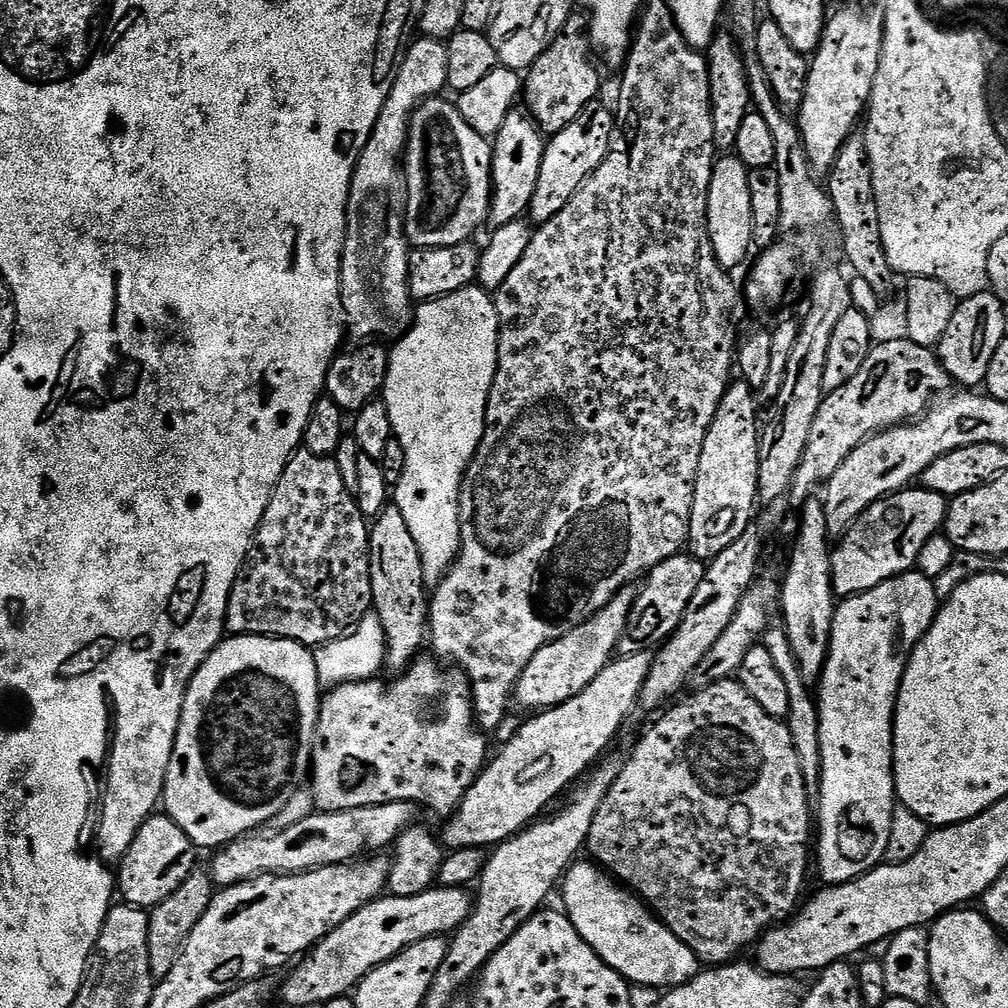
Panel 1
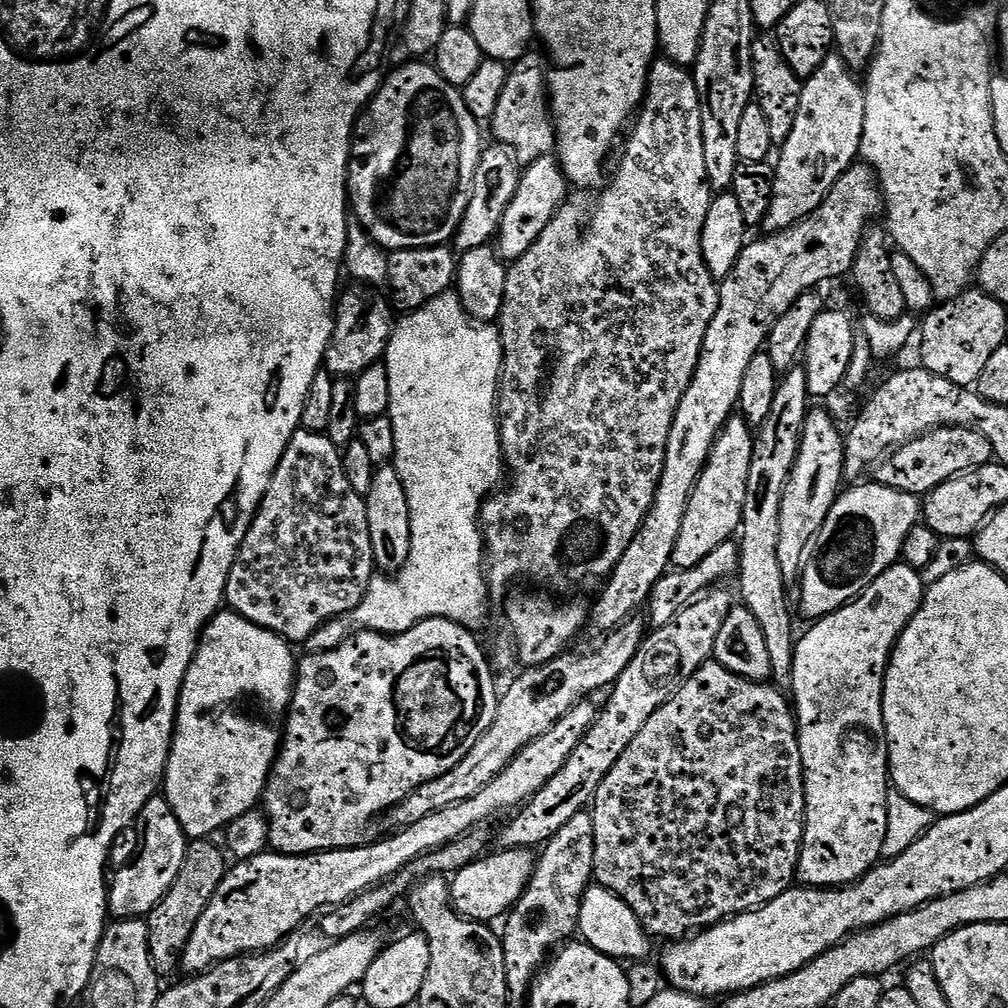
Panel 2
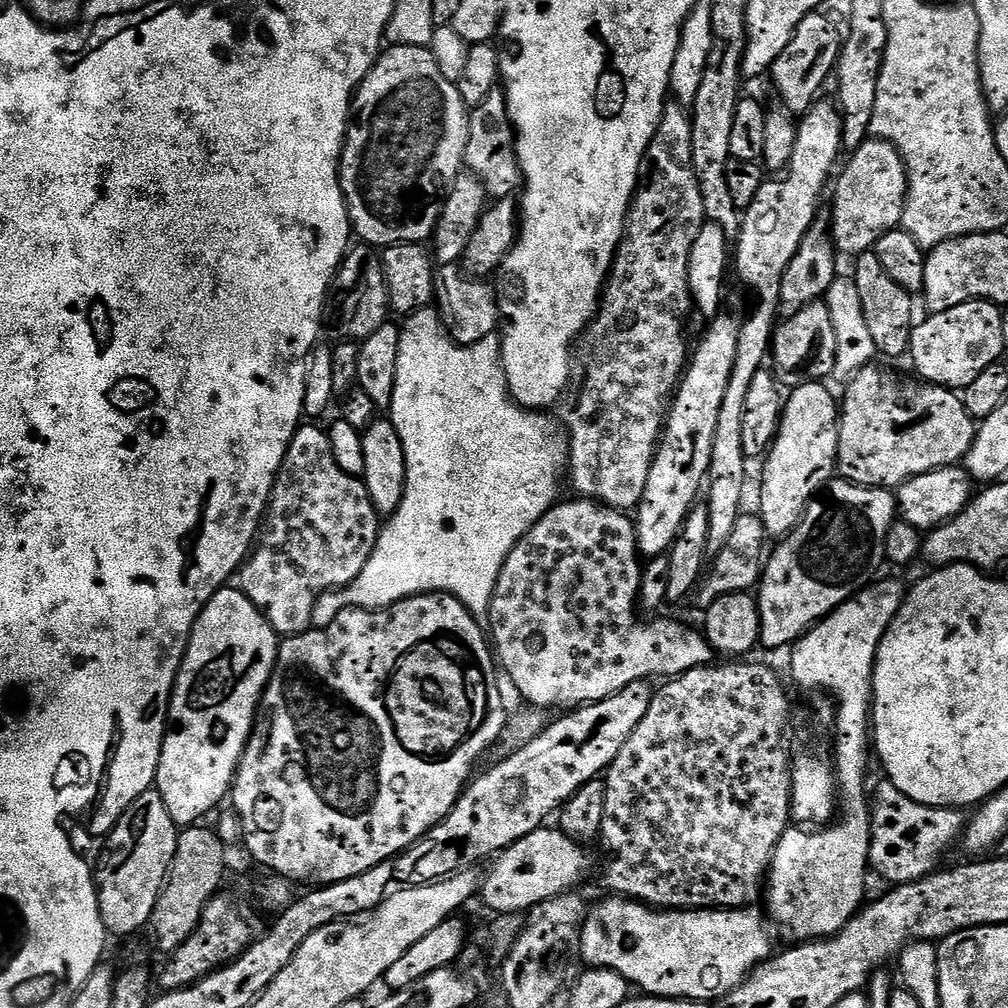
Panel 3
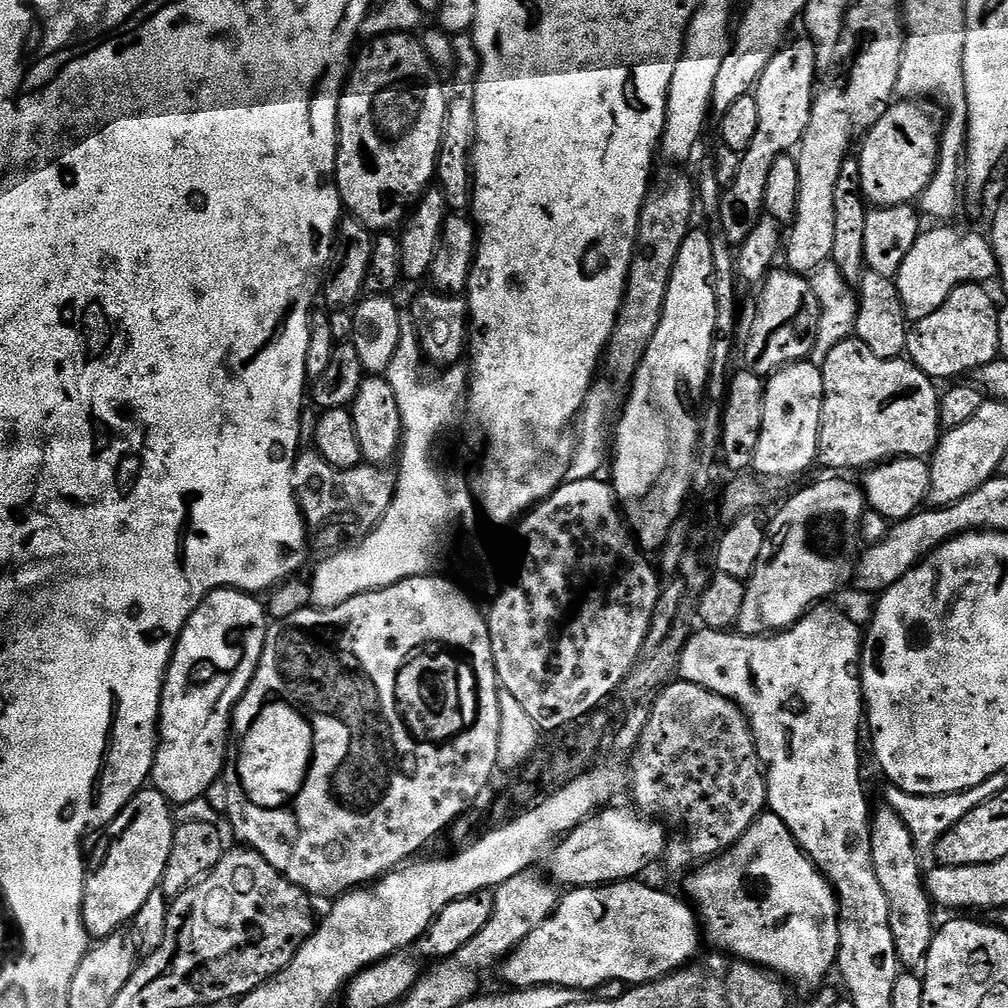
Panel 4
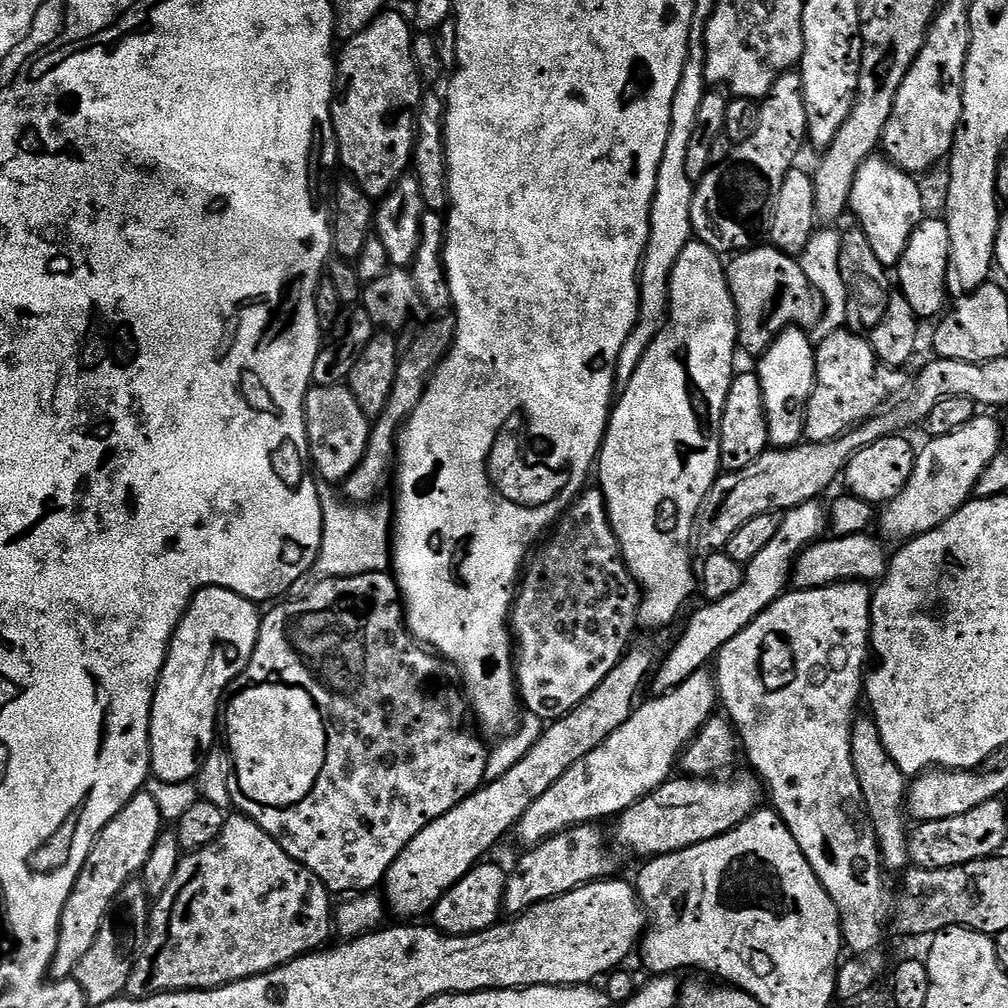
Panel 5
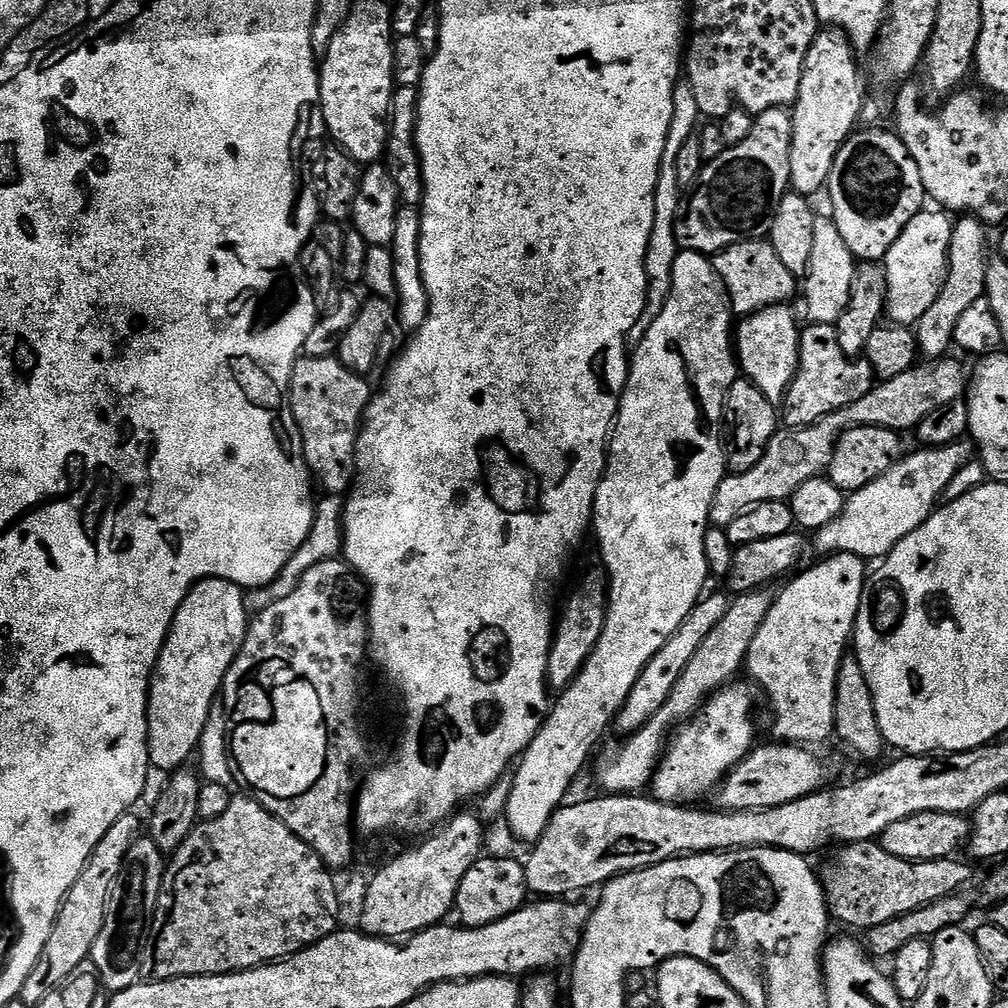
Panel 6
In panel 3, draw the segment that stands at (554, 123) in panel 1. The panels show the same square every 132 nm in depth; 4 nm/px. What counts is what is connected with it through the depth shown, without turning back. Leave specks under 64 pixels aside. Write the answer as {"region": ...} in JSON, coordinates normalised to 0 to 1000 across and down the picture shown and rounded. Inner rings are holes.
{"region":[[[492,86],[486,89],[486,93],[482,93],[482,97],[478,97],[478,101],[474,101],[465,110],[464,113],[464,140],[462,141],[462,149],[460,150],[460,167],[469,175],[476,178],[480,184],[481,191],[489,199],[498,198],[509,193],[508,189],[513,189],[517,184],[518,176],[516,174],[516,162],[512,156],[512,128],[508,126],[508,118],[504,115],[504,97],[500,94],[499,86]]]}

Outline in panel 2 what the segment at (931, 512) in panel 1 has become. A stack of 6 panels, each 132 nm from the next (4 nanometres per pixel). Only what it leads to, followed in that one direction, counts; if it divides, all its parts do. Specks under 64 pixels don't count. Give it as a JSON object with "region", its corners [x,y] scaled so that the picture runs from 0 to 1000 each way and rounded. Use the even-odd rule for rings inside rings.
{"region":[[[857,479],[842,483],[845,484],[842,488],[841,485],[834,487],[827,502],[823,502],[823,510],[819,510],[819,518],[815,518],[815,526],[812,526],[804,541],[804,551],[792,580],[794,579],[794,603],[800,610],[806,611],[805,613],[822,611],[837,599],[842,599],[850,591],[854,591],[863,581],[863,577],[867,577],[867,573],[871,573],[894,555],[900,531],[914,519],[914,493],[880,484],[877,480]]]}

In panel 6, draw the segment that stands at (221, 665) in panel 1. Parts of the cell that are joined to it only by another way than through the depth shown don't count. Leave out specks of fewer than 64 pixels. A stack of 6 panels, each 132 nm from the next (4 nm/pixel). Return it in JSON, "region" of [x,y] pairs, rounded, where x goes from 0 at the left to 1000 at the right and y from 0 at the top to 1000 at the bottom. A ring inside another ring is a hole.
{"region":[[[209,574],[197,575],[190,580],[171,615],[171,624],[163,635],[147,684],[147,752],[151,760],[170,768],[182,763],[186,759],[183,757],[189,750],[191,753],[198,740],[209,697],[219,689],[224,669],[242,640],[247,618],[248,608],[243,588],[234,579],[227,575]]]}

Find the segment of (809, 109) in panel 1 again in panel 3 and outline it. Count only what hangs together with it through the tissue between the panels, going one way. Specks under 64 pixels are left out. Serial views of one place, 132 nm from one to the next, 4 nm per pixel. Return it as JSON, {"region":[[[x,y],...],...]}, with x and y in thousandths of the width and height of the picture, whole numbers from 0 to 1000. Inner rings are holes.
{"region":[[[816,99],[797,112],[790,129],[788,153],[780,170],[773,177],[759,178],[748,200],[737,207],[734,234],[728,239],[728,270],[734,273],[735,280],[746,289],[746,303],[742,306],[742,314],[734,317],[728,365],[724,367],[724,379],[716,394],[716,405],[712,407],[712,425],[708,427],[708,440],[700,473],[700,499],[704,510],[700,552],[704,554],[709,554],[715,548],[720,534],[724,534],[728,526],[728,518],[732,518],[736,511],[734,499],[738,496],[738,479],[742,476],[743,460],[736,446],[736,407],[740,403],[744,378],[748,371],[756,368],[764,353],[766,332],[770,330],[774,310],[776,272],[780,272],[784,256],[792,252],[796,236],[800,236],[807,222],[811,221],[810,204],[813,200],[817,182],[821,174],[823,179],[830,166],[829,158],[835,155],[835,112],[826,100],[824,103]]]}

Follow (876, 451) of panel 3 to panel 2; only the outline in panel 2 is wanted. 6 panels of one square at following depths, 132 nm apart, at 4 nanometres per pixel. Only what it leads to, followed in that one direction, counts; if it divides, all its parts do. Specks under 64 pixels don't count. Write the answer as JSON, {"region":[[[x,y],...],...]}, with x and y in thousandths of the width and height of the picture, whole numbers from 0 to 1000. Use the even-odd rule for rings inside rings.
{"region":[[[928,425],[918,433],[912,433],[910,437],[905,437],[894,444],[888,445],[888,452],[889,464],[885,460],[878,459],[868,465],[868,479],[914,494],[931,482],[935,482],[935,478],[945,476],[947,472],[953,472],[955,468],[965,468],[976,460],[985,459],[986,456],[982,438],[978,438],[978,435],[970,431],[970,427],[961,425]]]}

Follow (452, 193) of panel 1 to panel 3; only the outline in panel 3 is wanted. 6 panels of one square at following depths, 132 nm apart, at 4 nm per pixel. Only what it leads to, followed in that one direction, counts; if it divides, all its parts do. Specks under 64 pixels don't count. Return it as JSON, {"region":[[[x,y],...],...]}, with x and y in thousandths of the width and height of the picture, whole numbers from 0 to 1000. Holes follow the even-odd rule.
{"region":[[[390,44],[378,51],[367,73],[363,73],[349,96],[345,132],[341,134],[341,150],[337,152],[337,184],[341,199],[345,201],[349,229],[360,241],[384,244],[428,239],[441,191],[460,167],[464,113],[455,86],[438,77],[438,69],[435,69],[435,62],[431,62],[428,50]]]}

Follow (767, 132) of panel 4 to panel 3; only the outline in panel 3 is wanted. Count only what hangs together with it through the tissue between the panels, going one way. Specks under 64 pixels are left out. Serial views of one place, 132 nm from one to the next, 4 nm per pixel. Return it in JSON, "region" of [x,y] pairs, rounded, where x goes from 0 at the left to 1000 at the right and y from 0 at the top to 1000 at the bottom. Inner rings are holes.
{"region":[[[816,11],[805,12],[788,30],[784,38],[784,46],[772,54],[772,58],[766,63],[764,76],[770,82],[770,91],[774,94],[773,102],[783,107],[787,113],[797,113],[806,108],[811,102],[813,90],[817,82],[822,82],[826,74],[829,59],[833,56],[833,45],[835,43],[835,32],[825,25],[821,16],[816,16]]]}

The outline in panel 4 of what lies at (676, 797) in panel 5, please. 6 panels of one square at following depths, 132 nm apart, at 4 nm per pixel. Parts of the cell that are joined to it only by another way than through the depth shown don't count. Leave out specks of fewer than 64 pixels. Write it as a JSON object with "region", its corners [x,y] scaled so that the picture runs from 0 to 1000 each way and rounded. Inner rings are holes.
{"region":[[[600,800],[594,806],[588,806],[582,813],[578,813],[568,825],[563,826],[553,836],[543,850],[543,864],[553,878],[569,881],[590,881],[597,877],[614,877],[620,873],[631,873],[634,865],[639,865],[650,853],[658,850],[663,839],[664,826],[659,826],[659,821],[654,813],[644,812],[636,808],[630,801],[611,802]]]}

